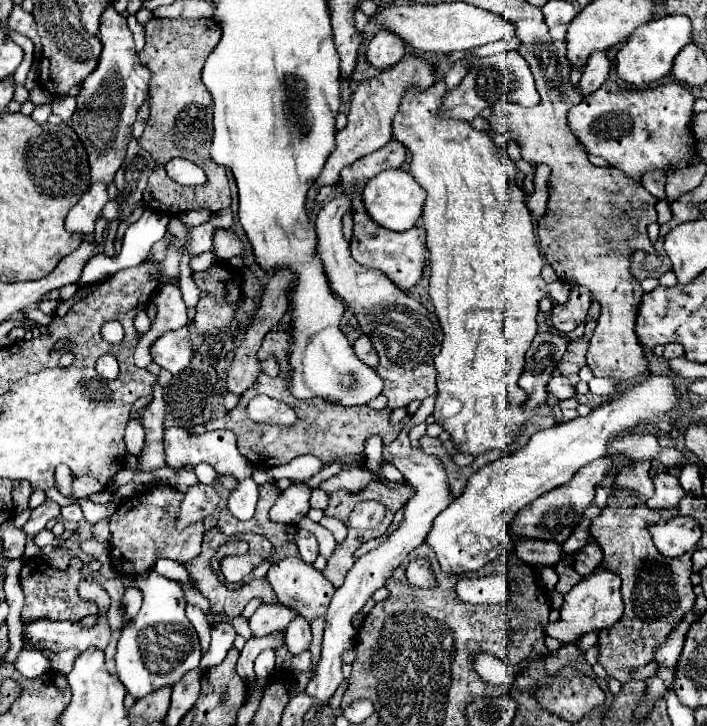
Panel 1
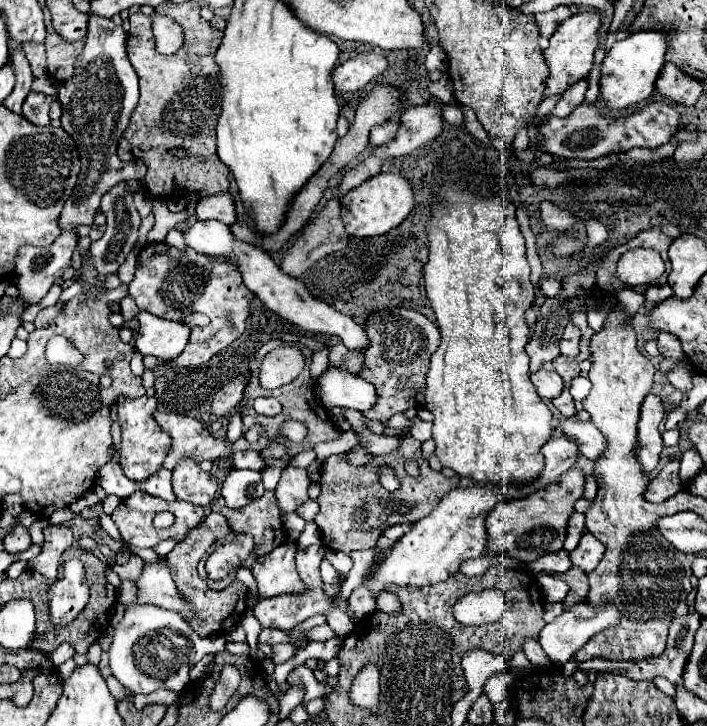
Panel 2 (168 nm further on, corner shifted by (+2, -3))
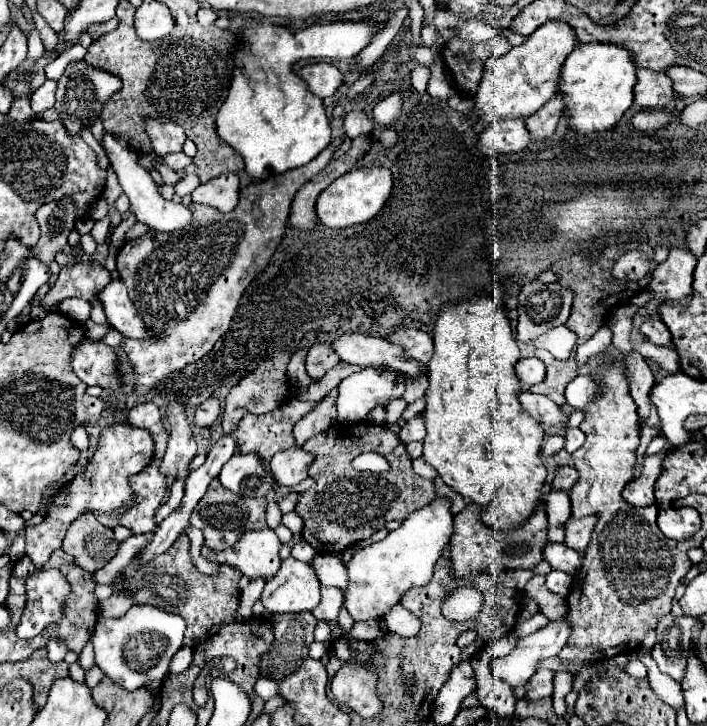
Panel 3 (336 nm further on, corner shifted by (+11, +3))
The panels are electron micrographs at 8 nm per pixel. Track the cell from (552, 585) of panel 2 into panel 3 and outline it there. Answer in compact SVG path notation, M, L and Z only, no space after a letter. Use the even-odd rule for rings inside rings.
M551 571L551 573L547 575L547 587L549 587L553 593L561 595L561 597L567 597L567 595L569 595L571 583L573 583L573 577L567 575L567 573L563 573L563 571Z

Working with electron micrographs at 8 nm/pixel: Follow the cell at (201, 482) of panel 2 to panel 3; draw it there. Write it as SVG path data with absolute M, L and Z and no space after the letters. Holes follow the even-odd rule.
M169 401L165 409L165 419L169 423L169 445L161 463L161 473L173 479L187 479L189 463L195 457L197 443L191 433L191 425L181 401Z

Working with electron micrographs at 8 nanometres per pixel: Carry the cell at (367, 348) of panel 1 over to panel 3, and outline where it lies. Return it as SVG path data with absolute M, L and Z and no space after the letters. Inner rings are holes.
M313 345L305 359L305 371L313 379L321 379L329 369L333 369L341 359L329 345Z

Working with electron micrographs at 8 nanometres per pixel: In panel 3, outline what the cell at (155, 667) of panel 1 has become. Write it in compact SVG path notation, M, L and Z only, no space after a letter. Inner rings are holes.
M133 605L119 619L97 619L91 643L95 647L95 665L115 683L133 691L147 681L163 681L169 673L171 657L183 647L185 621L181 615L163 613L153 605Z

